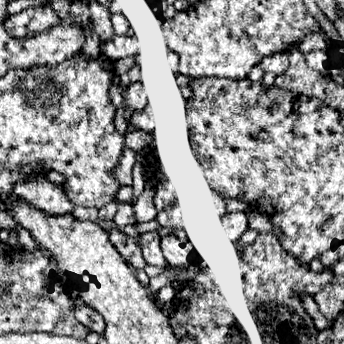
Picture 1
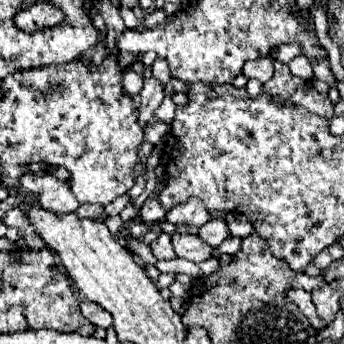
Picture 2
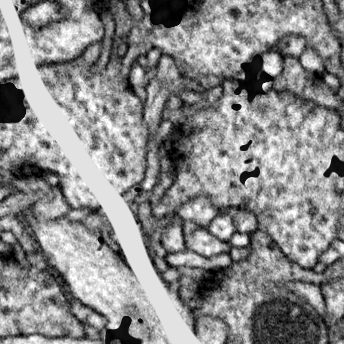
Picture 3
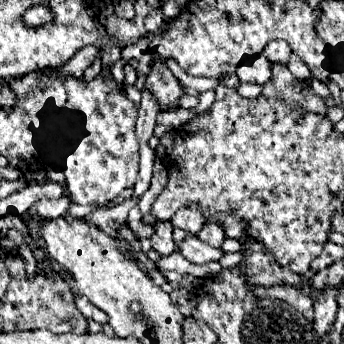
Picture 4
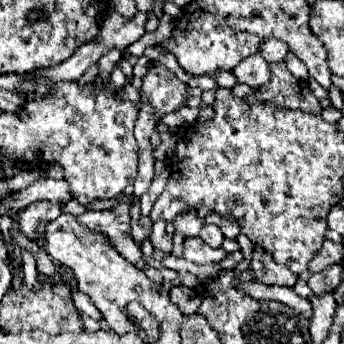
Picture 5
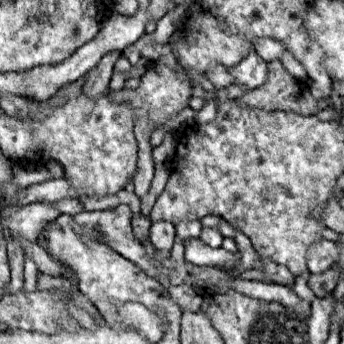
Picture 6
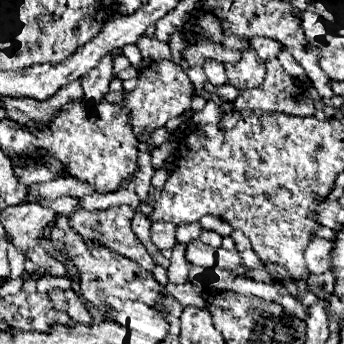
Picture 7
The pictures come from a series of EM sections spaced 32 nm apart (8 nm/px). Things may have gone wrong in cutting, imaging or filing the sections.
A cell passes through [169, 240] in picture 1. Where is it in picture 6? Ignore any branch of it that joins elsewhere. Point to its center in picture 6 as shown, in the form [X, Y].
[197, 252]

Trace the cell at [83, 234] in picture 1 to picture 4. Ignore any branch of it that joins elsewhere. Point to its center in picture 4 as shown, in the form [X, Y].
[111, 282]

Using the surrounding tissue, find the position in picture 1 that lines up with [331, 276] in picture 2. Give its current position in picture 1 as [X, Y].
[333, 275]

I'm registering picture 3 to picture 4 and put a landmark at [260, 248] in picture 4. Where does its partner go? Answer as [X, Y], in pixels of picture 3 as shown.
[268, 243]

